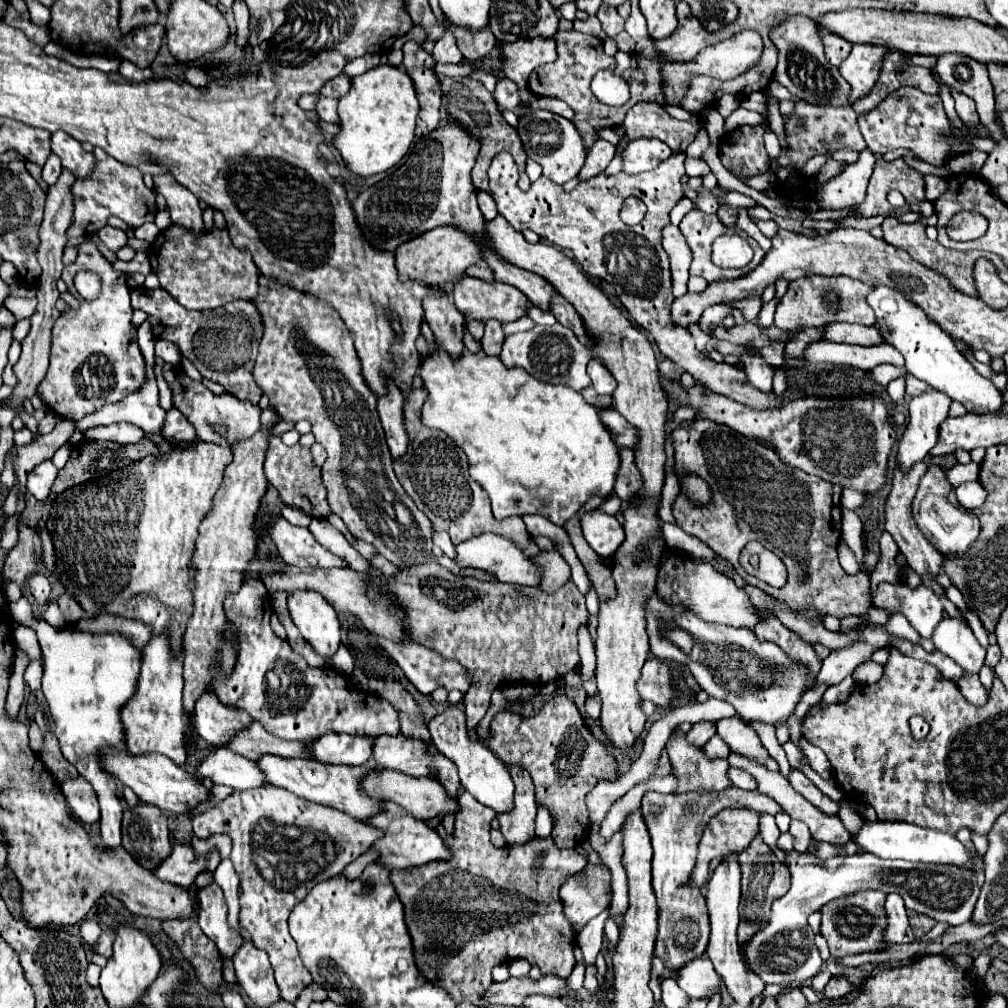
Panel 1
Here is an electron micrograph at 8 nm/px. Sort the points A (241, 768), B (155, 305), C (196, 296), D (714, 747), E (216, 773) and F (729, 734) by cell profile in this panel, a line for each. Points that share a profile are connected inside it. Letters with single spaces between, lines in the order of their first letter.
A E
B
C
D
F

